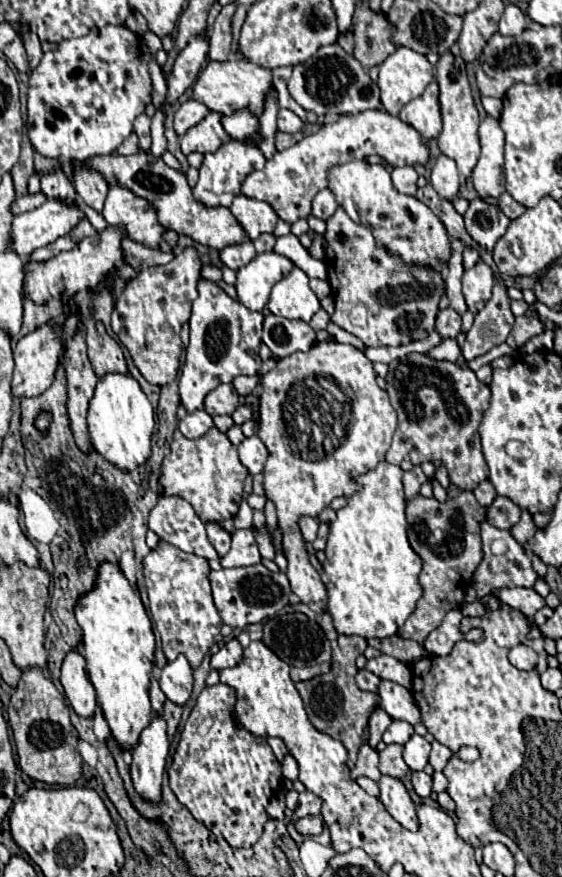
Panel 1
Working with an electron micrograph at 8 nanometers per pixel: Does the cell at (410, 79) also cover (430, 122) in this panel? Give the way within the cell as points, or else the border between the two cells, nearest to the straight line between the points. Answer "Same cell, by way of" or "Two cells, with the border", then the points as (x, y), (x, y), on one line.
Two cells, with the border (398, 116), (405, 104), (414, 100), (417, 96), (421, 96), (425, 88), (434, 81)

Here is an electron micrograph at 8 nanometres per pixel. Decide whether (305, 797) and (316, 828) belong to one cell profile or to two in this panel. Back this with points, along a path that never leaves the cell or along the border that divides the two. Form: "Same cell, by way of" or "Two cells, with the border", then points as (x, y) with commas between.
Two cells, with the border (295, 824), (297, 823), (297, 820), (301, 818), (306, 818), (307, 816), (320, 815)

